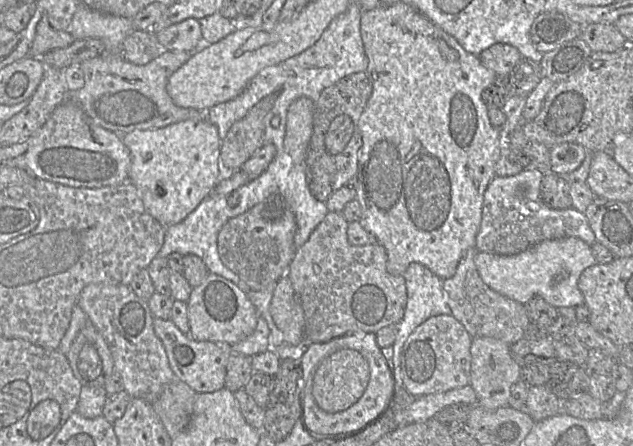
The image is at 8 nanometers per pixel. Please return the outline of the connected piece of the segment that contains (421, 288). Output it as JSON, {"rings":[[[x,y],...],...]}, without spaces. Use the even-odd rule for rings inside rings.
{"rings":[[[412,262],[403,274],[407,289],[407,305],[402,320],[397,324],[398,331],[393,344],[394,376],[400,387],[403,387],[400,358],[402,348],[409,335],[423,322],[436,315],[451,315],[448,295],[443,287],[443,279],[434,274],[429,268],[418,262]]]}

